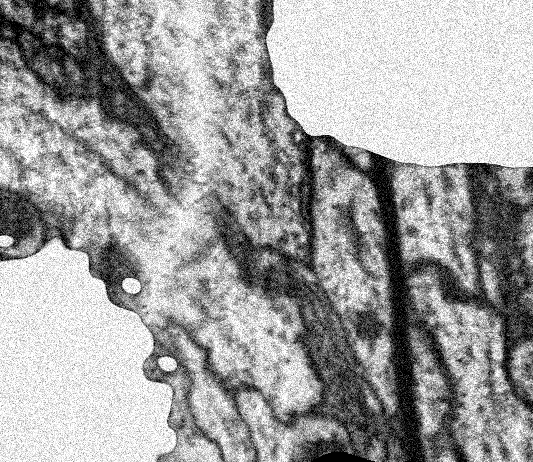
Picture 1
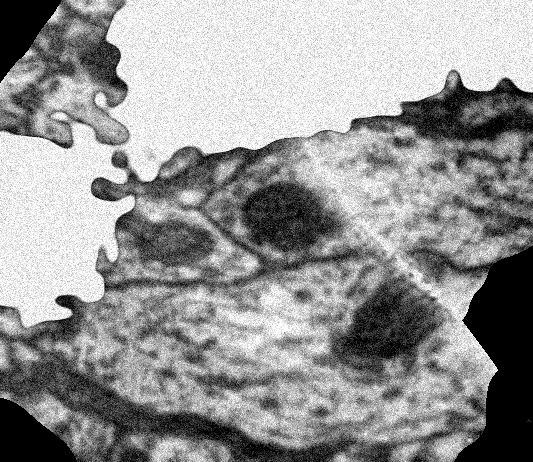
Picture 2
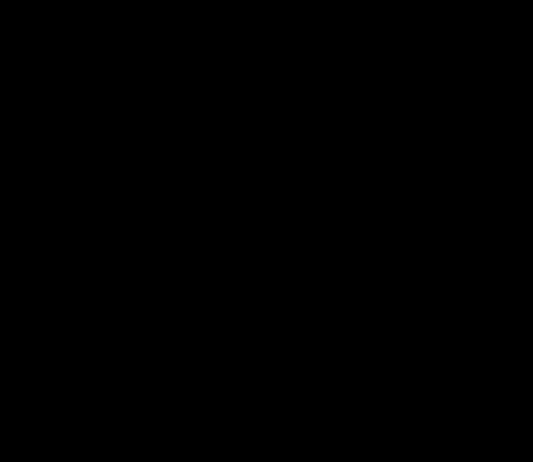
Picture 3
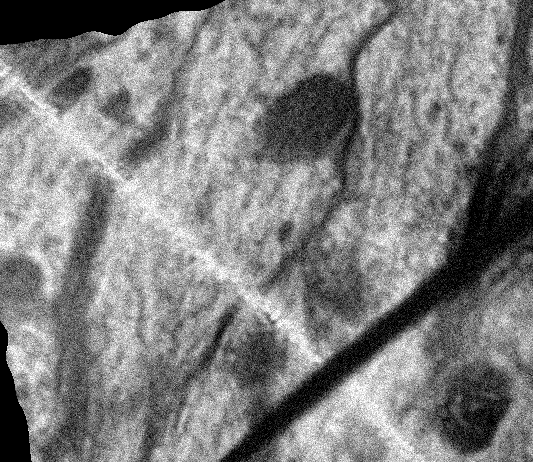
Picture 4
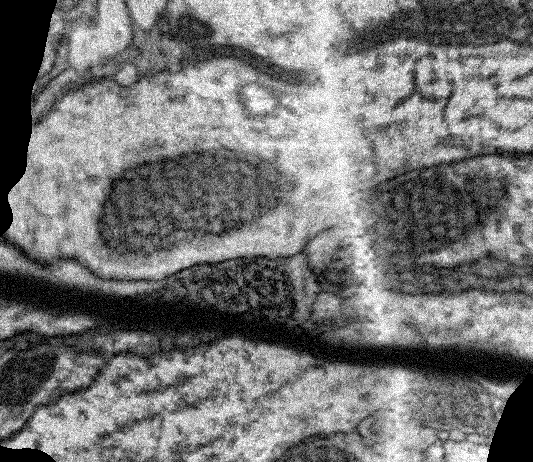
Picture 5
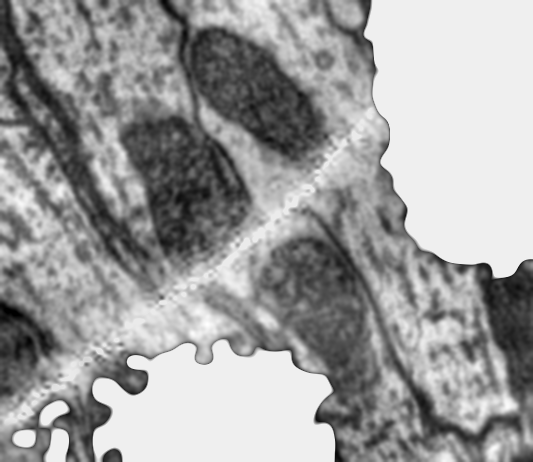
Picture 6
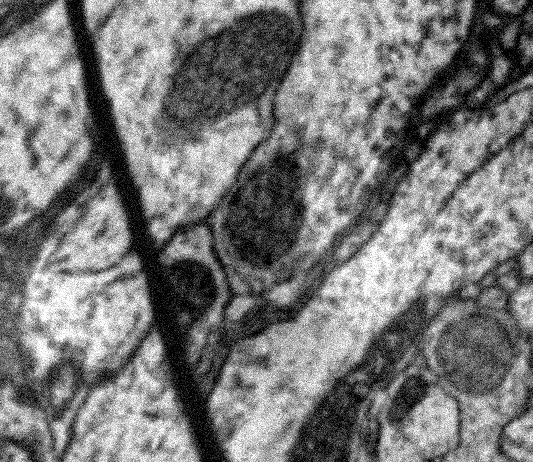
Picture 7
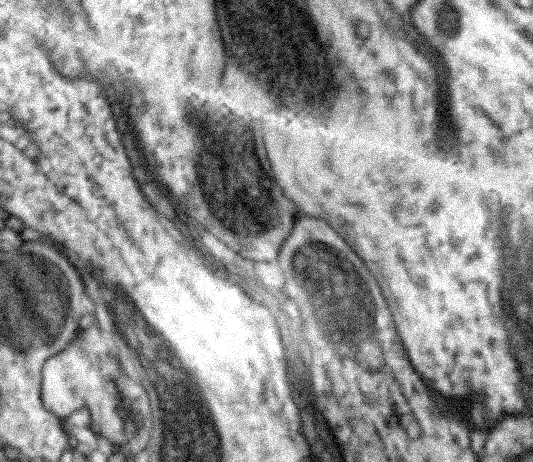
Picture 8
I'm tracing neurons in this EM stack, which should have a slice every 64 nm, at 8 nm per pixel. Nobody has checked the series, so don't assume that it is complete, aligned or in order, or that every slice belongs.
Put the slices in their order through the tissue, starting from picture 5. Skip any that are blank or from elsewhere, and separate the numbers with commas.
5, 6, 8, 7, 2, 4, 1

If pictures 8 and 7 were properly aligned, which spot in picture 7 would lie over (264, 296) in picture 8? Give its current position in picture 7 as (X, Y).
(242, 325)

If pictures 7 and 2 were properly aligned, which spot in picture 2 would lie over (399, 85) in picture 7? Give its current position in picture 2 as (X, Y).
(463, 164)

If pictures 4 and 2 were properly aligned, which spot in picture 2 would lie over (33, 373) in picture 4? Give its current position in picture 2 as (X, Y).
(77, 427)

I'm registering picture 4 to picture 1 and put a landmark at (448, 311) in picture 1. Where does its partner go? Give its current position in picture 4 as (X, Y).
(135, 407)

